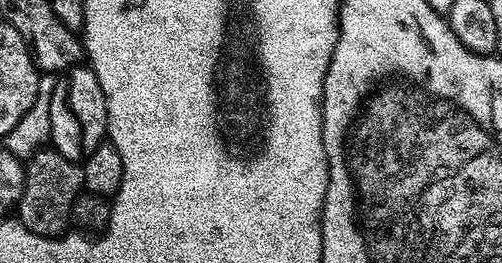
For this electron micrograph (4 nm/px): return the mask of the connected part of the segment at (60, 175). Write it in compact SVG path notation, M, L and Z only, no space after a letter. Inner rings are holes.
M44 148L25 162L23 191L19 197L17 220L24 228L46 238L62 235L72 225L71 209L74 200L84 189L80 163L70 162L61 152Z

